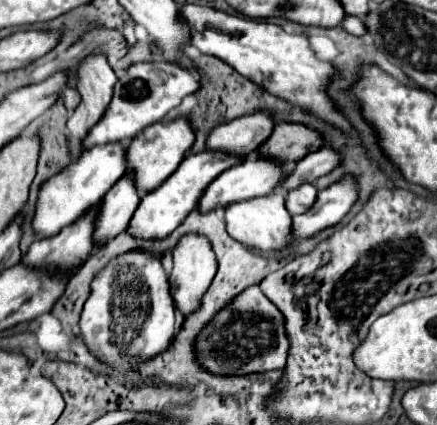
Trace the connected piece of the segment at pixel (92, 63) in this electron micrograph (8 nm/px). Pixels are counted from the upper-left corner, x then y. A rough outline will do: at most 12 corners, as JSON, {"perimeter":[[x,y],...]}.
{"perimeter":[[104,55],[78,69],[80,105],[66,123],[70,157],[102,119],[118,81]]}

